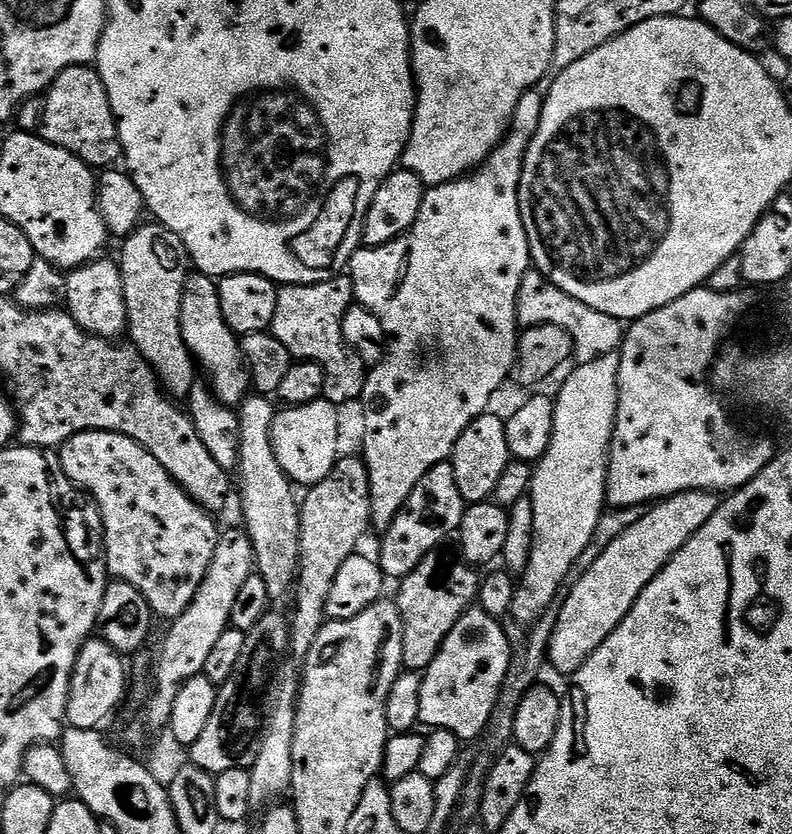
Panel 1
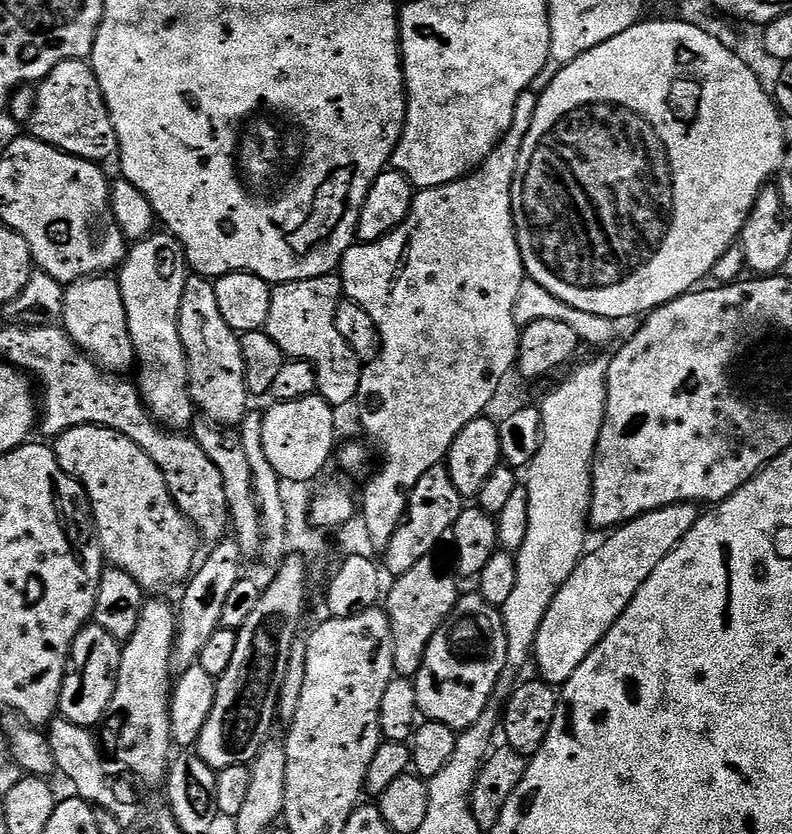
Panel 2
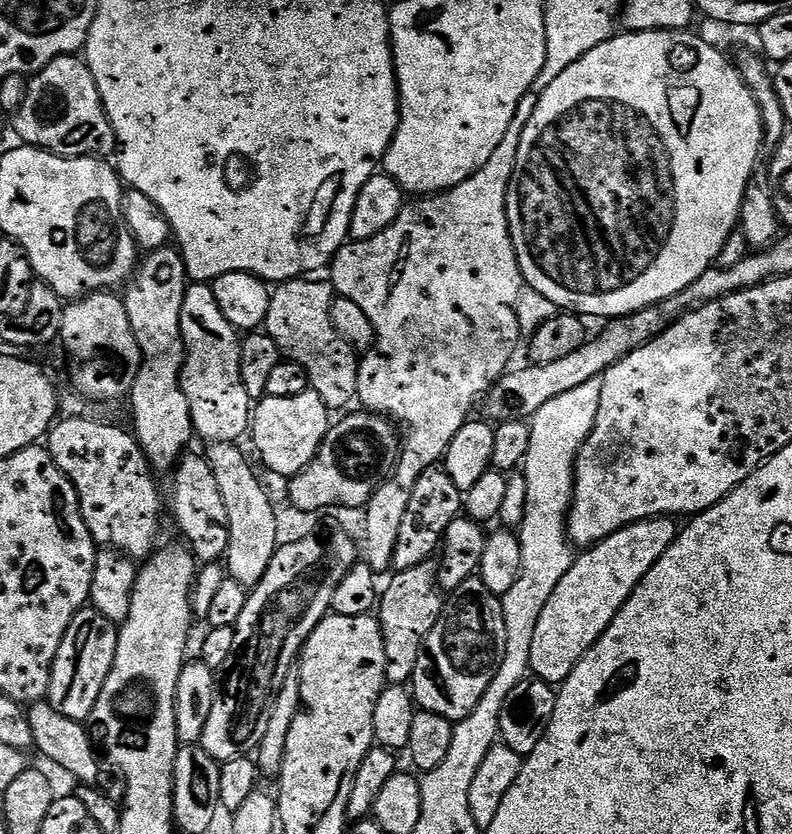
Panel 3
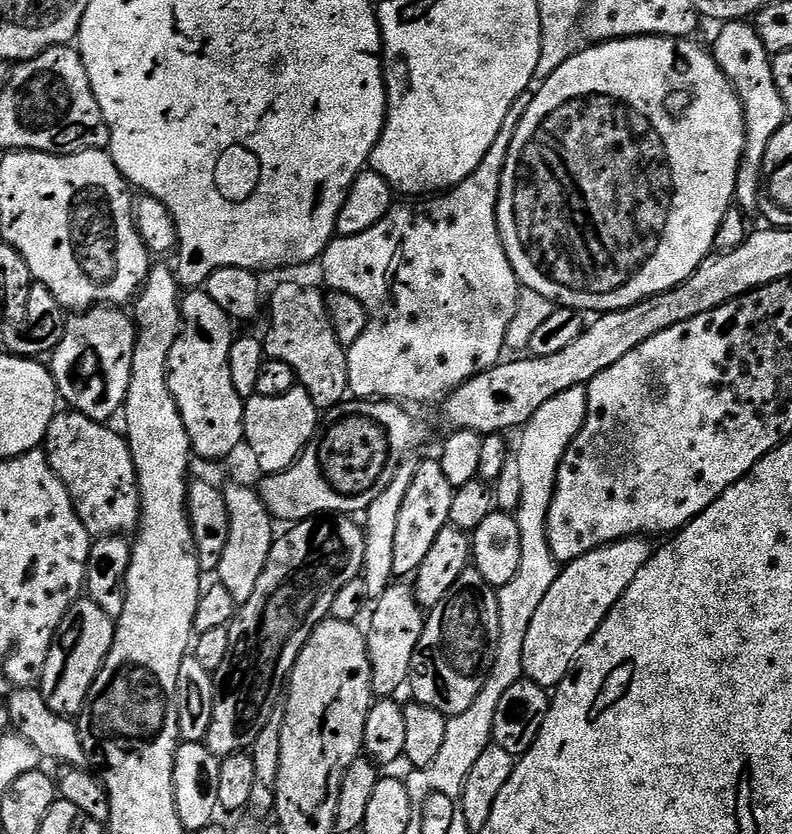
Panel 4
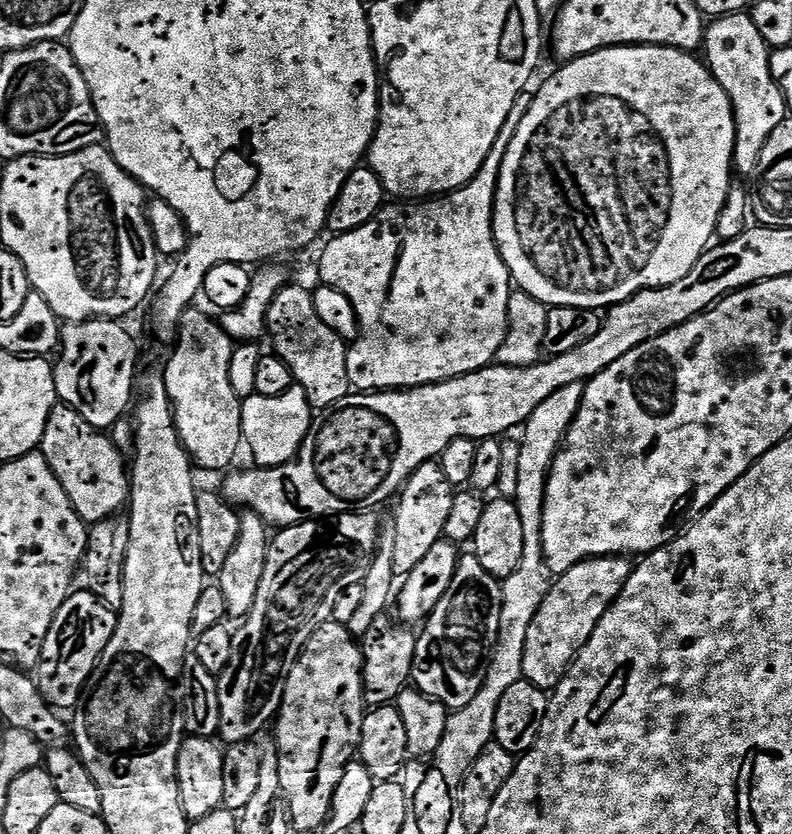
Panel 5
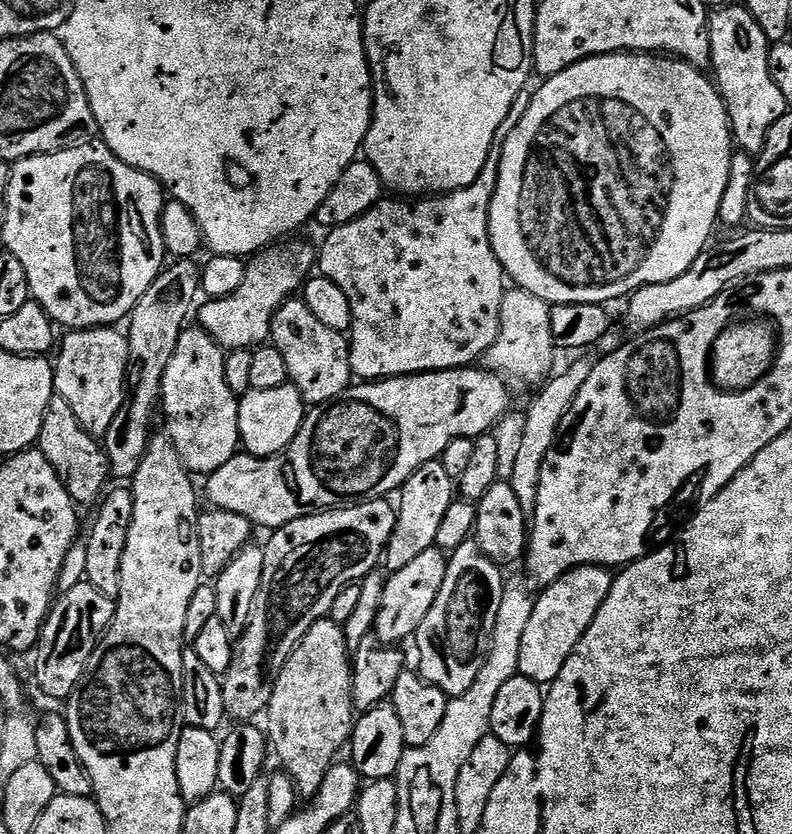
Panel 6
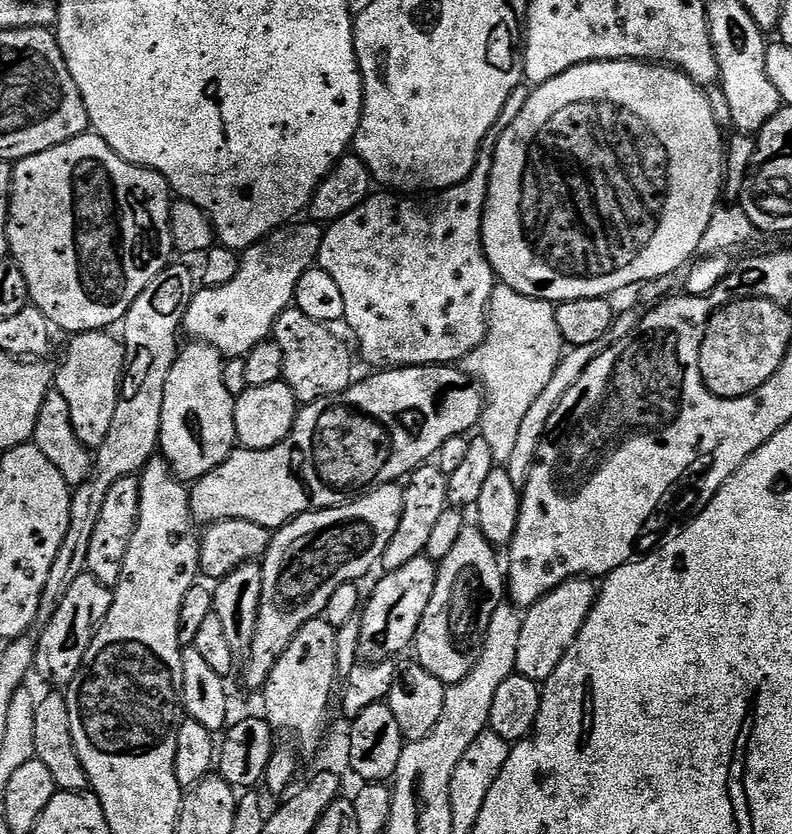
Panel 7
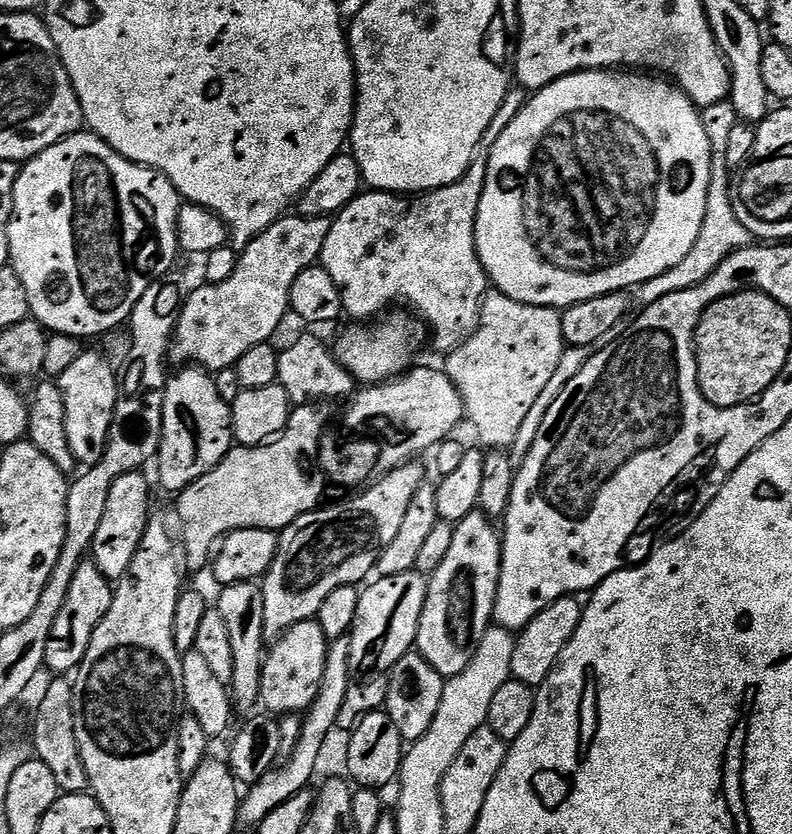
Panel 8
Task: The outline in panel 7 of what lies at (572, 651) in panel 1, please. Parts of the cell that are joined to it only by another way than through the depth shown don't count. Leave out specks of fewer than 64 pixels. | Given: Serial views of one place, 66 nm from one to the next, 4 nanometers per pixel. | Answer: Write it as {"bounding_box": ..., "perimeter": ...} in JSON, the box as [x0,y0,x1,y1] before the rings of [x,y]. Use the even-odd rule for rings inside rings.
{"bounding_box":[515,578,598,682],"perimeter":[[[573,578],[559,584],[552,592],[527,609],[522,616],[522,634],[518,637],[518,658],[515,675],[543,682],[558,670],[558,662],[578,638],[586,618],[596,601],[598,588],[591,579]]]}

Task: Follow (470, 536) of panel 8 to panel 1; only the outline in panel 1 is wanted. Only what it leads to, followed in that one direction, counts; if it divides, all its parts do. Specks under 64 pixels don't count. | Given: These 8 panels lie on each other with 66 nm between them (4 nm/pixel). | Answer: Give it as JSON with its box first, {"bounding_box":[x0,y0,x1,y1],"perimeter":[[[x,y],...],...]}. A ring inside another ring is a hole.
{"bounding_box":[420,606,514,742],"perimeter":[[[478,606],[467,608],[454,622],[454,628],[446,634],[434,662],[422,673],[422,694],[420,695],[420,724],[432,724],[436,728],[445,728],[453,732],[462,742],[479,741],[487,728],[491,714],[494,713],[496,699],[499,696],[503,679],[506,678],[508,667],[514,651],[513,645],[508,645],[508,636],[499,619]]]}

